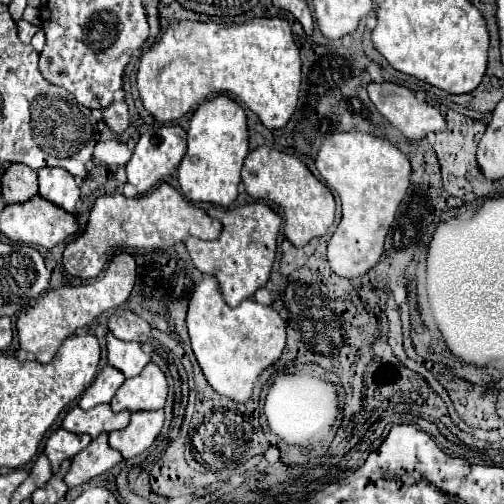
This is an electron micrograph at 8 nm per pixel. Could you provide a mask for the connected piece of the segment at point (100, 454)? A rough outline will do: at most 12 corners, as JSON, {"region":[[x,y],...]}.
{"region":[[100,433],[72,459],[64,481],[82,485],[122,461]]}

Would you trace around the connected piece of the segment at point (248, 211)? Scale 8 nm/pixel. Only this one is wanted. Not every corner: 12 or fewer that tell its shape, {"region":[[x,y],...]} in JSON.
{"region":[[266,203],[210,207],[216,241],[186,239],[230,307],[270,279],[282,217]]}

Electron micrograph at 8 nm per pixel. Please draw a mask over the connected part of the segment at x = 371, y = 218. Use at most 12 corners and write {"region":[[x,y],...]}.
{"region":[[336,133],[316,169],[340,195],[328,241],[340,277],[384,253],[410,189],[410,159],[388,139]]}

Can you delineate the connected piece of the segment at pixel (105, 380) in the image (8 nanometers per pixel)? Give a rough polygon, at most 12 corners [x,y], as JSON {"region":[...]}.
{"region":[[106,365],[78,405],[92,409],[110,403],[126,377]]}

